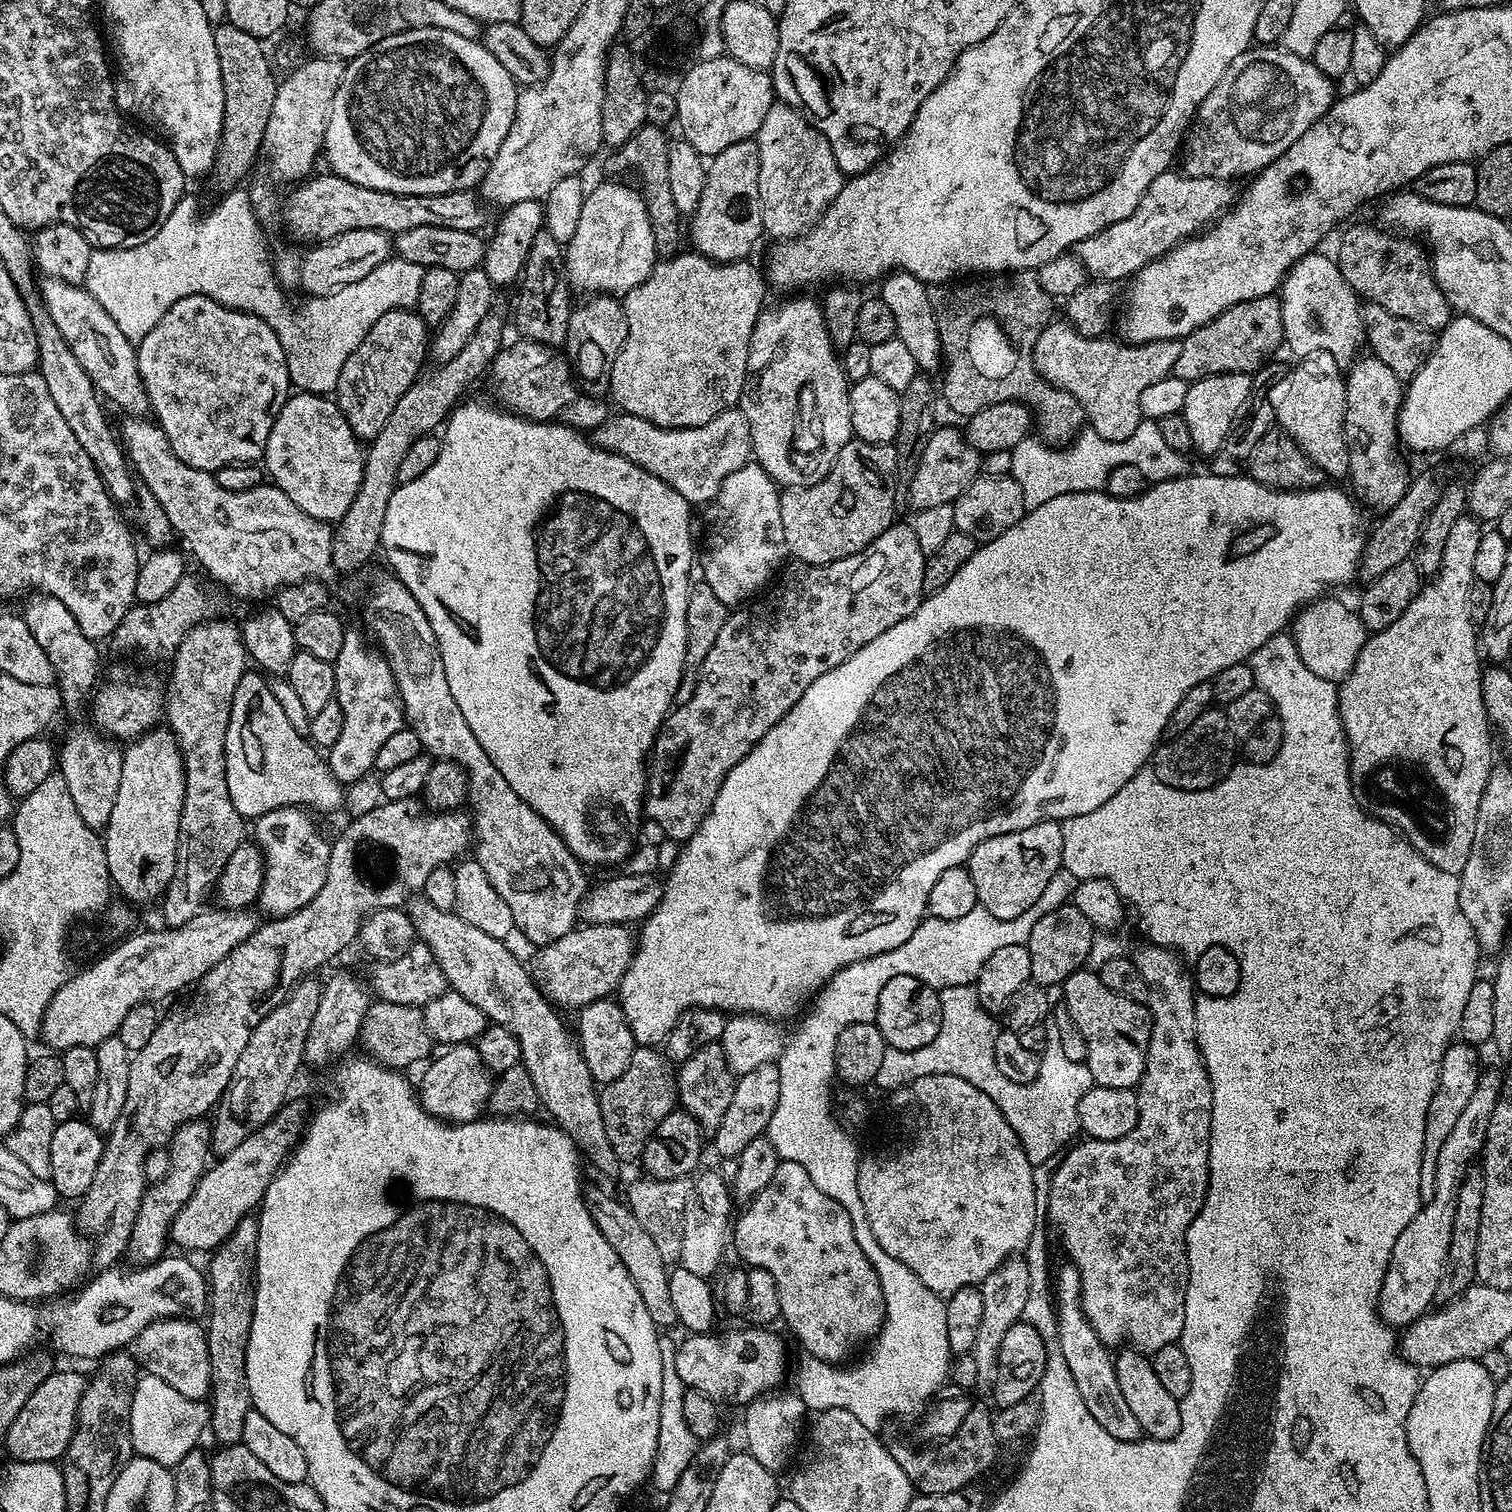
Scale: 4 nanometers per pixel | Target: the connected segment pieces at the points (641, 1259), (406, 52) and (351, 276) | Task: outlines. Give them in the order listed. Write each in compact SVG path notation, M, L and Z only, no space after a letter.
M592 1184L583 1189L584 1204L588 1208L590 1218L594 1218L594 1226L602 1230L602 1238L610 1242L614 1254L626 1266L626 1274L630 1274L630 1282L634 1282L634 1290L642 1294L642 1306L646 1306L646 1314L656 1323L657 1329L668 1330L671 1324L677 1323L674 1305L670 1300L670 1286L668 1285L669 1269L666 1267L662 1254L654 1246L650 1234L634 1218L634 1214L628 1209L627 1203L615 1200L610 1193L598 1185Z
M423 28L422 30L406 30L394 34L390 38L382 38L370 50L358 54L353 60L347 61L342 74L342 86L334 94L334 106L330 106L328 125L324 135L323 159L328 159L328 164L335 175L346 178L358 186L366 186L374 190L386 190L394 194L446 194L454 190L475 189L488 168L494 162L510 126L514 122L516 113L516 97L518 85L515 80L506 74L494 54L484 48L480 40L462 38L462 34L450 34L450 30L438 30L437 28Z
M346 230L346 234L338 234L336 239L317 243L300 258L299 287L308 291L309 297L329 296L342 286L350 286L350 282L358 282L358 278L366 278L374 266L382 266L393 255L394 244L389 233L378 230Z

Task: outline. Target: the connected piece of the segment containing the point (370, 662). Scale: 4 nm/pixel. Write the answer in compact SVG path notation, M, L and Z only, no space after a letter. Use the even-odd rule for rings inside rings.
M345 631L342 650L332 666L336 687L334 701L342 710L342 730L332 748L327 749L326 759L334 778L338 778L342 786L371 773L376 766L378 744L386 742L386 738L391 738L406 727L404 707L396 693L396 683L388 661L369 643L365 633L360 632Z

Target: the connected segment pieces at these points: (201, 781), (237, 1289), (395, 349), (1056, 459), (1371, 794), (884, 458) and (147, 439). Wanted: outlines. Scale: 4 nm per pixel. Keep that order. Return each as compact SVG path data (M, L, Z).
M209 618L202 624L195 626L188 631L186 638L182 638L182 642L176 648L175 656L171 657L170 665L172 664L172 673L166 676L166 724L176 736L176 741L180 747L182 754L182 762L184 763L184 801L182 802L182 818L178 826L178 850L176 851L176 865L174 866L174 878L170 878L168 889L164 891L162 897L162 905L164 904L164 924L169 928L177 928L186 922L194 919L198 913L205 911L206 904L204 899L209 899L210 893L216 887L216 880L222 874L222 866L226 866L226 862L230 859L230 854L234 854L234 850L238 850L238 846L245 843L244 824L245 817L238 814L238 810L234 810L234 802L230 802L230 790L226 786L226 730L230 726L230 710L234 702L234 694L240 685L240 679L244 677L246 665L249 663L249 655L245 652L244 643L241 640L241 629L235 624L232 625L228 620L215 620Z
M249 1214L244 1216L229 1236L224 1240L224 1243L219 1248L211 1253L210 1259L212 1261L208 1264L208 1276L206 1275L206 1283L208 1285L208 1303L210 1305L206 1313L206 1335L208 1337L208 1353L210 1354L210 1378L212 1379L212 1391L210 1393L210 1407L211 1407L211 1423L210 1436L217 1441L220 1446L227 1446L230 1444L239 1444L242 1441L242 1426L246 1423L246 1414L253 1411L252 1399L250 1398L250 1386L246 1382L246 1346L250 1338L250 1322L254 1314L254 1298L256 1297L256 1247L258 1246L258 1219L255 1215Z
M391 308L378 318L378 322L374 322L374 326L370 326L370 334L366 334L358 350L346 358L346 366L342 366L338 374L334 393L337 406L346 422L350 422L350 430L354 430L357 438L362 442L371 442L380 433L394 406L398 406L398 398L410 390L425 367L424 359L427 361L429 356L430 328L419 312Z
M1141 419L1138 430L1134 430L1134 434L1125 440L1107 440L1088 426L1077 432L1067 446L1045 444L1039 438L1018 442L1018 446L1012 448L1010 474L1014 482L1022 486L1024 506L1029 509L1042 506L1042 502L1050 502L1050 498L1058 498L1058 494L1101 491L1114 469L1123 464L1138 466L1149 482L1187 476L1190 472L1188 459L1185 453L1173 450L1162 439L1162 430L1157 421Z
M1471 514L1460 516L1458 522L1454 522L1454 527L1450 529L1446 541L1446 550L1442 554L1442 566L1436 571L1436 575L1421 587L1414 602L1410 602L1410 606L1406 606L1406 614L1402 614L1402 618L1398 618L1398 622L1386 626L1386 630L1373 632L1369 635L1350 670L1350 674L1338 684L1338 710L1344 733L1348 739L1348 769L1350 770L1353 800L1357 800L1360 807L1365 808L1371 816L1384 821L1391 828L1395 828L1431 864L1438 866L1438 870L1446 870L1446 874L1454 874L1455 876L1459 876L1460 871L1466 866L1466 858L1470 858L1470 846L1474 846L1474 822L1478 822L1478 802L1482 802L1482 790L1486 790L1486 782L1494 767L1494 761L1492 761L1494 740L1492 736L1488 737L1490 723L1486 708L1483 706L1480 686L1482 652L1478 647L1478 628L1472 623L1470 610L1466 610L1466 597L1470 595L1470 586L1472 581L1476 579L1474 557L1478 551L1481 535L1481 521Z
M855 438L834 458L832 468L818 482L809 488L786 488L780 494L780 513L782 514L782 531L786 533L786 546L789 557L801 564L829 564L850 558L864 551L878 534L885 532L894 522L892 516L898 511L896 494L898 477L896 475L896 449L892 444L871 444Z
M128 418L125 419L125 424L119 426L118 432L122 437L122 447L126 453L131 467L134 469L135 475L138 477L139 483L150 494L154 494L154 498L158 502L158 506L162 506L162 510L166 510L166 518L170 518L170 526L173 533L177 537L180 536L188 543L187 551L193 552L196 555L196 560L221 584L224 588L229 588L234 595L240 600L260 600L263 596L271 597L273 594L280 591L281 588L286 587L288 584L297 584L300 580L314 580L317 578L324 578L327 574L328 568L333 567L332 562L332 534L334 531L331 523L314 518L310 514L306 514L302 510L298 510L298 506L294 506L294 502L290 502L288 495L284 493L280 488L276 487L271 482L265 482L254 486L250 490L226 490L223 486L218 486L215 475L210 472L203 472L202 470L194 470L194 466L186 466L186 462L182 462L182 458L178 458L170 450L170 442L166 442L166 434L160 425L153 422L148 418Z

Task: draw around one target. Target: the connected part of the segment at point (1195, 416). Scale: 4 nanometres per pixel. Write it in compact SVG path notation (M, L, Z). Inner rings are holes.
M1227 372L1189 383L1186 406L1182 414L1186 418L1186 427L1190 429L1192 447L1197 453L1200 451L1204 458L1211 458L1222 446L1222 442L1226 442L1226 438L1231 434L1241 415L1239 412L1243 408L1245 411L1246 405L1249 403L1253 393L1252 382L1253 377L1249 373Z

